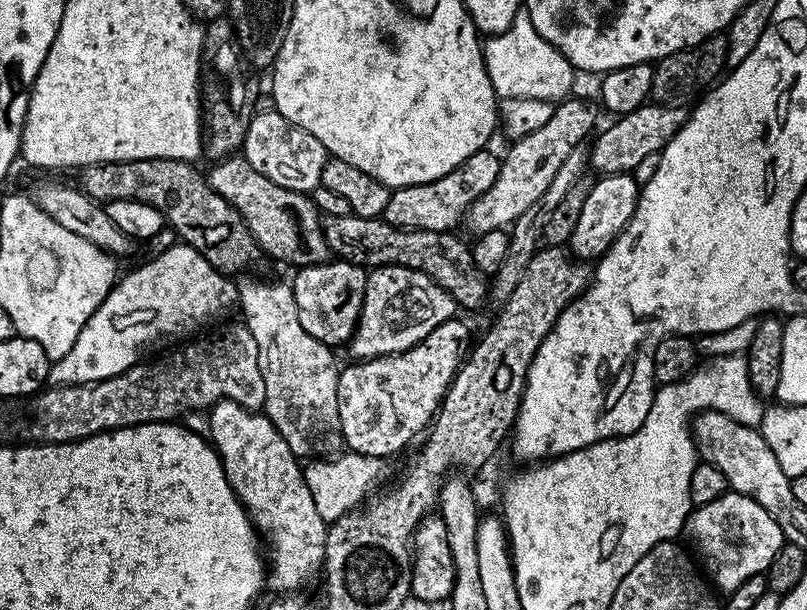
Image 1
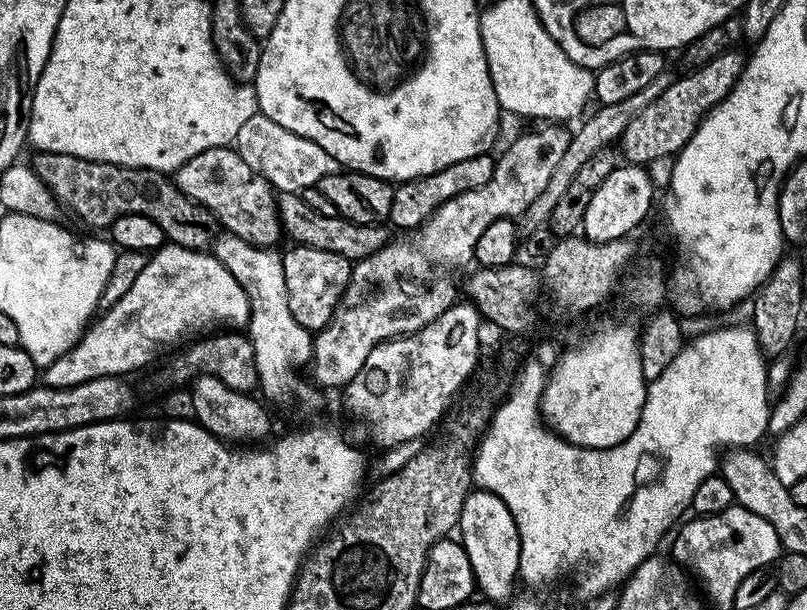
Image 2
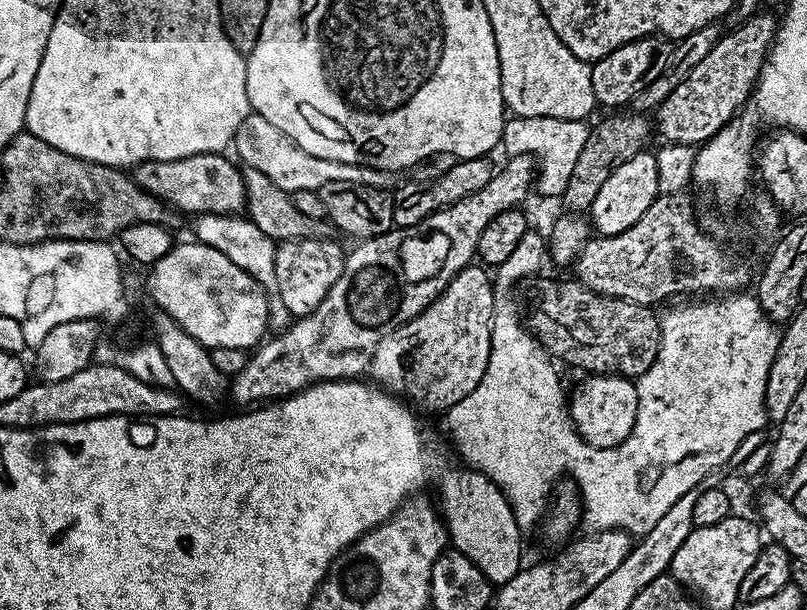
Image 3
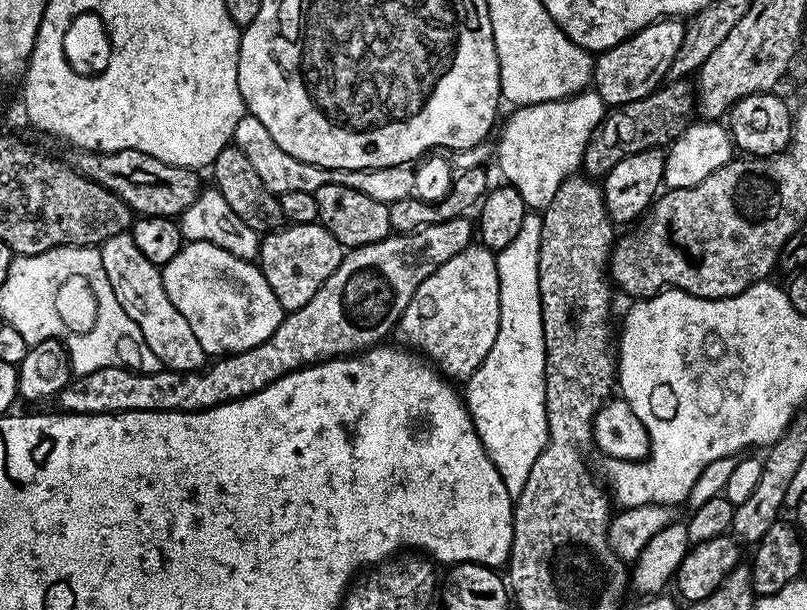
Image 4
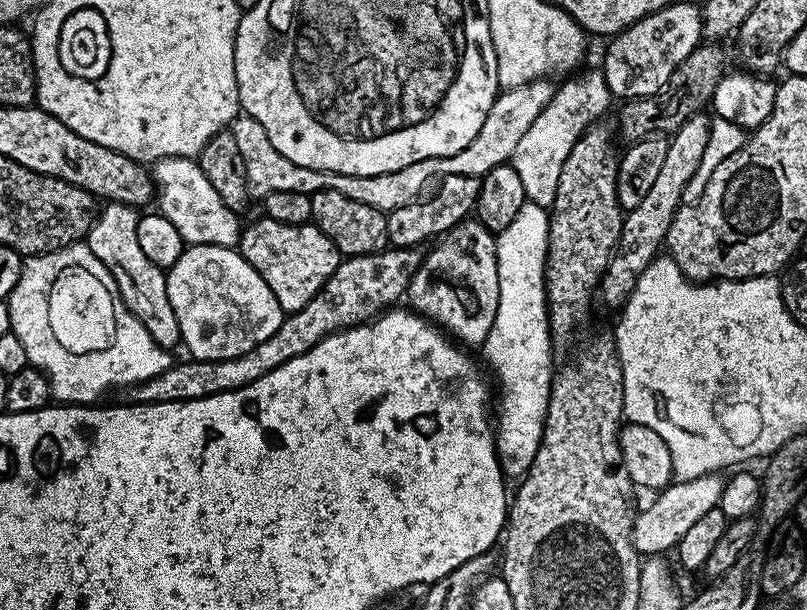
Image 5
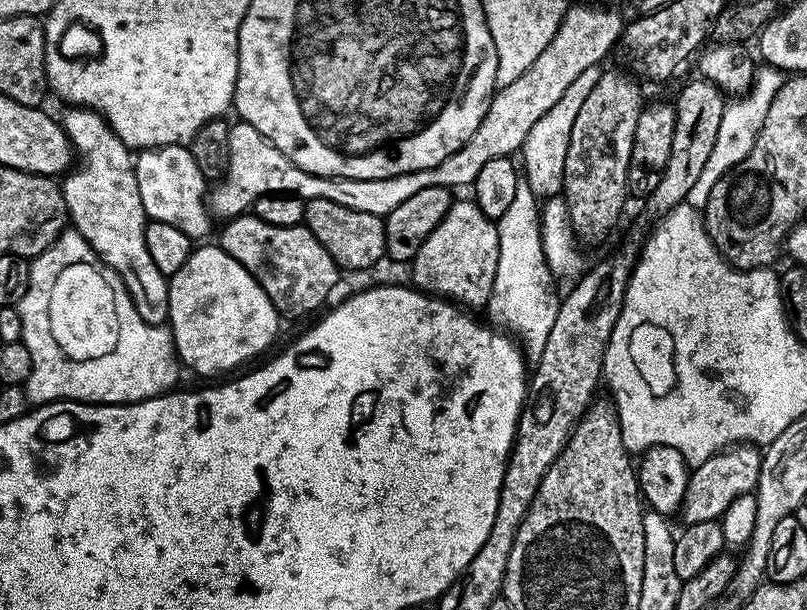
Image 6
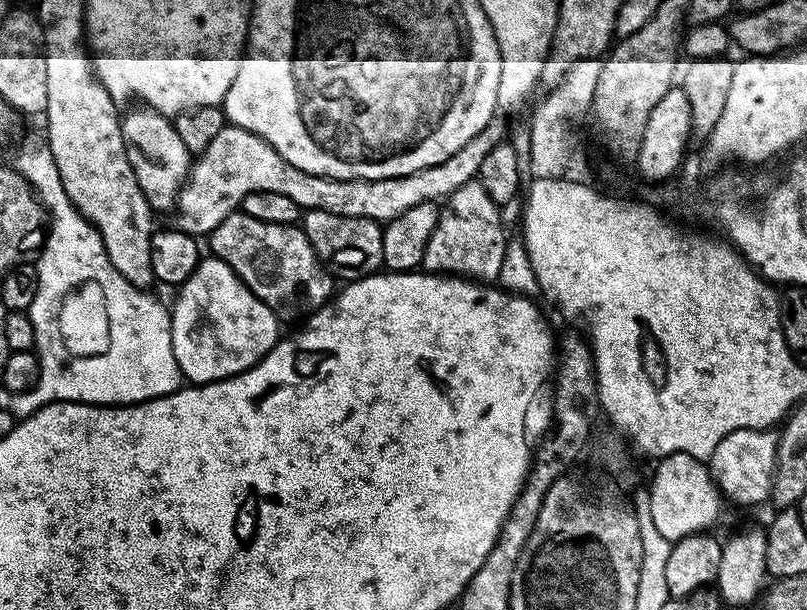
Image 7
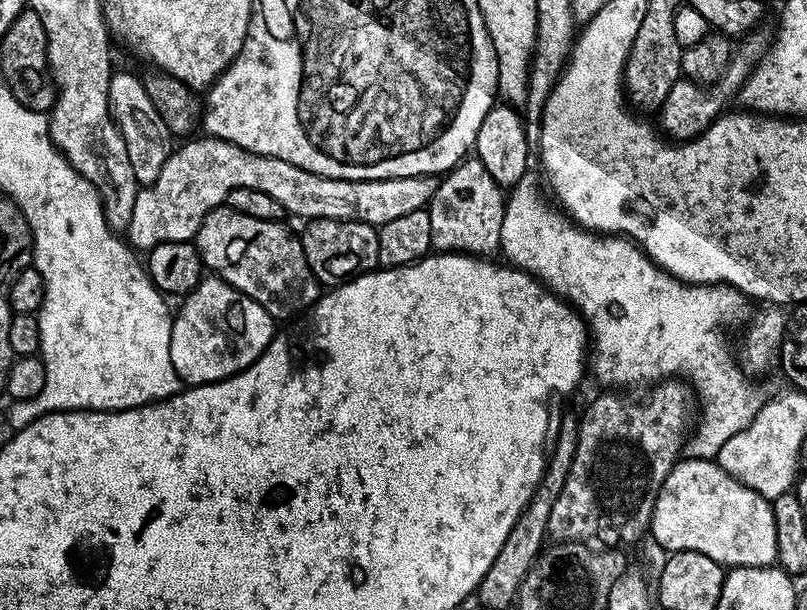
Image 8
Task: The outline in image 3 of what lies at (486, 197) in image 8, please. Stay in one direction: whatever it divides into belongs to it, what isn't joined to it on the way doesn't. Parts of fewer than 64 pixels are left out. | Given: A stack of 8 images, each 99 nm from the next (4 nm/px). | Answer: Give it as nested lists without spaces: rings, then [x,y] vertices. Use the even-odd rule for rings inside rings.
[[[480,266],[464,268],[444,287],[442,295],[426,306],[426,310],[410,318],[410,322],[393,328],[376,343],[370,353],[370,376],[372,372],[371,379],[383,391],[411,402],[417,409],[447,410],[462,402],[462,398],[466,398],[466,394],[470,394],[478,382],[482,382],[482,374],[486,374],[486,362],[490,362],[492,316],[495,314],[494,284],[489,274],[487,276],[483,271],[487,272]]]

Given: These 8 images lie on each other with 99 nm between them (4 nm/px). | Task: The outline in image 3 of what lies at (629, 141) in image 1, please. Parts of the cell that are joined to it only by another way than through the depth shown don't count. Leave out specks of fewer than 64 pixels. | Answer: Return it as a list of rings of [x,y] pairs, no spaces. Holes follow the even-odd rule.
[[[761,10],[756,13],[754,18],[750,18],[750,22],[725,31],[714,46],[714,50],[710,50],[710,54],[706,54],[706,58],[702,58],[702,62],[698,62],[698,66],[694,66],[694,70],[690,70],[690,74],[686,74],[686,82],[680,83],[670,93],[670,98],[666,98],[666,102],[662,102],[662,106],[656,109],[654,113],[655,135],[657,137],[660,135],[662,138],[660,140],[665,145],[699,146],[710,138],[714,138],[714,134],[718,134],[718,130],[725,128],[747,104],[748,98],[756,86],[756,80],[760,76],[764,61],[768,58],[768,49],[772,47],[772,42],[776,38],[777,27],[777,17],[775,15],[772,17],[767,10]]]

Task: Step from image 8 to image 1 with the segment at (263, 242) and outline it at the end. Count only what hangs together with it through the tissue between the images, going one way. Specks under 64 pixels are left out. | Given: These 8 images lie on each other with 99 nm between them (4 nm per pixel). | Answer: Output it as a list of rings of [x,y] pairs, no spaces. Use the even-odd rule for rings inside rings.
[[[332,258],[325,263],[311,264],[299,269],[295,274],[297,276],[291,277],[290,283],[302,330],[306,330],[310,338],[318,338],[318,342],[323,344],[347,345],[356,333],[356,324],[360,320],[368,272],[348,260]]]

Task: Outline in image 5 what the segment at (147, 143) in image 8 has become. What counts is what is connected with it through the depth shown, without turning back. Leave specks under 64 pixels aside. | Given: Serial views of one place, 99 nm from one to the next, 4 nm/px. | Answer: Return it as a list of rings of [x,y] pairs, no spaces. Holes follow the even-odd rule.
[[[171,156],[165,160],[155,161],[154,180],[158,185],[159,215],[170,218],[182,234],[185,245],[205,244],[219,248],[236,248],[242,231],[241,217],[218,198],[218,190],[210,186],[206,174],[202,174],[199,163],[186,156]]]

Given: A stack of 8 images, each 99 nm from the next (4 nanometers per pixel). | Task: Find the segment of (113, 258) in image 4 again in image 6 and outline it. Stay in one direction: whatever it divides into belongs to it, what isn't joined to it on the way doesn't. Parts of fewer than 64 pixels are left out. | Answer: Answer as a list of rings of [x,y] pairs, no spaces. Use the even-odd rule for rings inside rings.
[[[75,106],[69,107],[67,111],[68,113],[62,116],[64,130],[68,133],[68,139],[72,141],[75,155],[79,157],[79,160],[81,156],[80,165],[78,165],[78,160],[75,167],[62,180],[64,206],[70,217],[71,227],[81,236],[85,236],[88,245],[96,251],[97,256],[120,275],[120,281],[132,295],[132,305],[138,310],[140,317],[147,324],[163,325],[168,318],[170,280],[169,277],[162,274],[162,270],[158,270],[158,266],[154,266],[154,258],[150,258],[150,250],[146,250],[146,238],[144,237],[146,217],[142,198],[138,194],[138,178],[133,153],[120,141],[118,134],[114,134],[112,127],[99,112]]]

